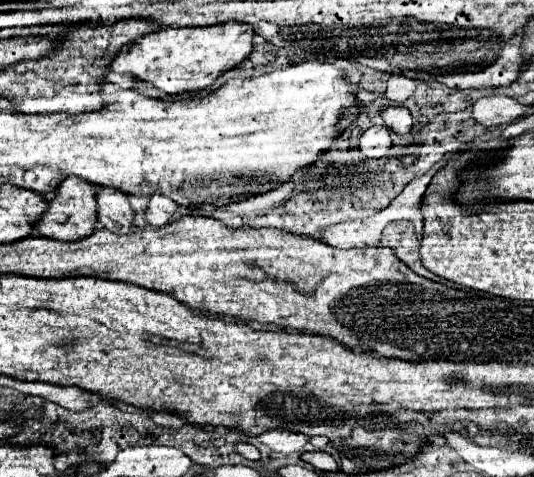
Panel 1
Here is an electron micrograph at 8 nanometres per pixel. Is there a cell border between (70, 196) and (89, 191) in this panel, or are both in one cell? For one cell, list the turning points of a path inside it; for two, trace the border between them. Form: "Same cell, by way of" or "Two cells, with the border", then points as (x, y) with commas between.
Same cell, by way of (79, 186)

